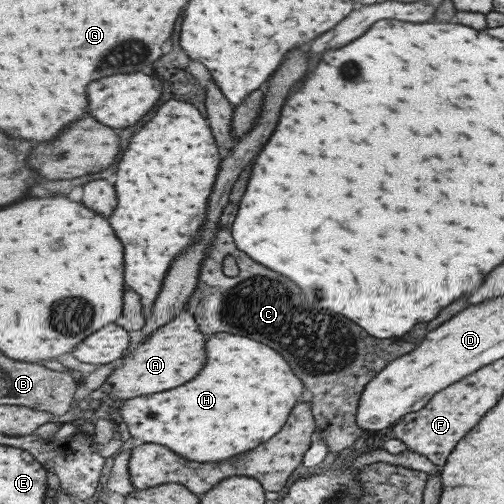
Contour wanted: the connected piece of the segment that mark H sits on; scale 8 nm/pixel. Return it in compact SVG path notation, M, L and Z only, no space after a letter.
M215 334L209 340L209 362L199 374L197 380L177 390L167 390L161 394L139 395L127 399L119 406L123 421L127 424L130 435L143 443L163 444L177 454L195 460L195 462L221 462L237 454L249 452L263 442L271 440L287 424L289 414L299 404L299 398L305 392L305 384L291 370L289 362L271 346L251 340L247 336L235 334Z

